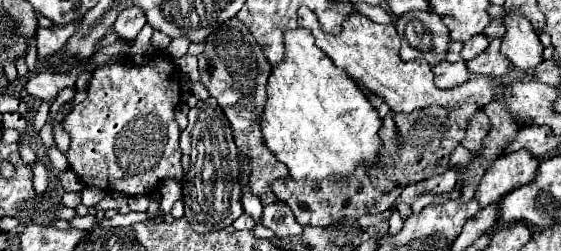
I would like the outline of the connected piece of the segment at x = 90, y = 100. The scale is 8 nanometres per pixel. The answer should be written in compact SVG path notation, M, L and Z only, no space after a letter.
M154 55L144 65L134 65L118 61L106 67L98 67L92 73L92 83L84 103L74 105L74 109L64 117L62 127L70 135L68 163L70 169L82 179L84 185L94 185L110 191L122 191L128 197L150 195L164 181L174 179L182 183L184 171L180 165L180 127L174 119L174 109L180 103L180 73L170 63L170 59Z

